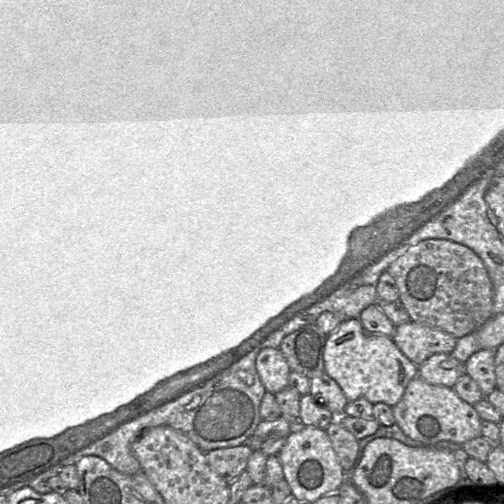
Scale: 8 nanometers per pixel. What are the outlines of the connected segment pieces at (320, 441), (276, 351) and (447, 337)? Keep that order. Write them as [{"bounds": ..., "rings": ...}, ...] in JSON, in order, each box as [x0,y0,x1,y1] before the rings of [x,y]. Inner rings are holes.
[{"bounds":[278,425,347,502],"rings":[[[296,425],[286,437],[278,458],[292,495],[300,502],[312,502],[325,494],[334,493],[346,480],[347,472],[339,463],[326,429]]]},{"bounds":[256,348,291,394],"rings":[[[263,348],[256,358],[256,369],[266,391],[276,394],[289,385],[291,369],[279,348]]]},{"bounds":[392,321,457,365],"rings":[[[414,321],[397,326],[392,339],[416,365],[421,365],[433,354],[451,353],[457,342],[455,337],[443,330]]]}]

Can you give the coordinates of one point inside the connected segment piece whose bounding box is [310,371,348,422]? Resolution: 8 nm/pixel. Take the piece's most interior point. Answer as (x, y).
(325, 388)

